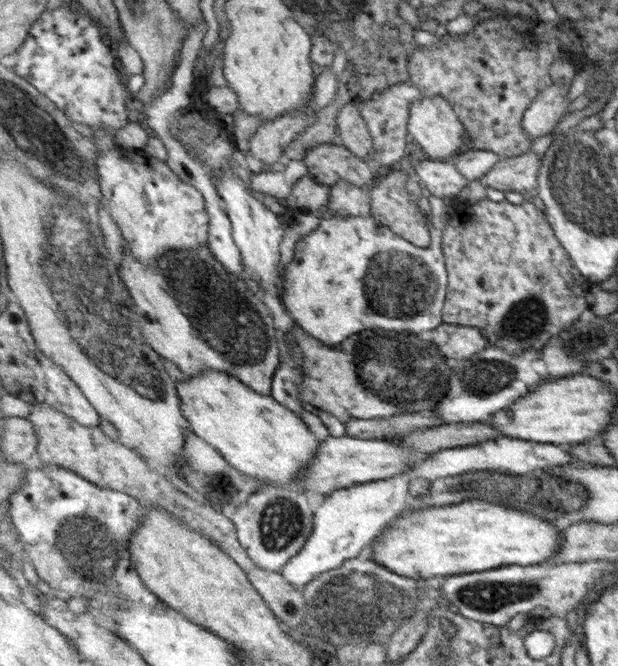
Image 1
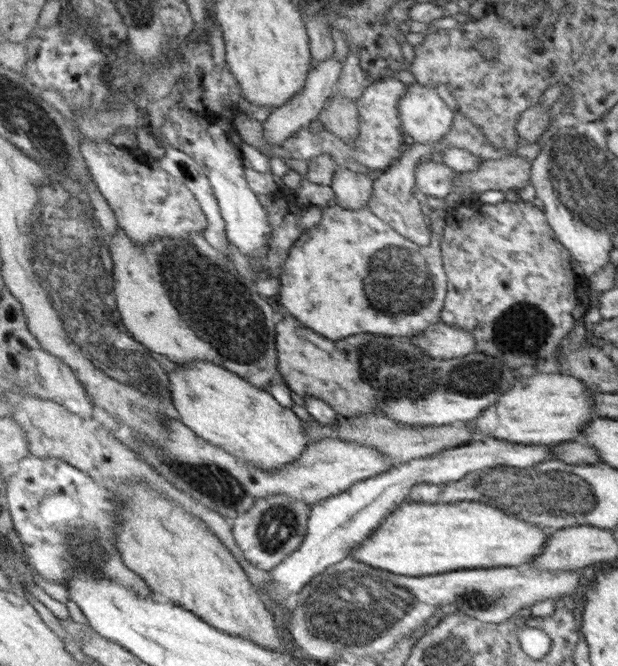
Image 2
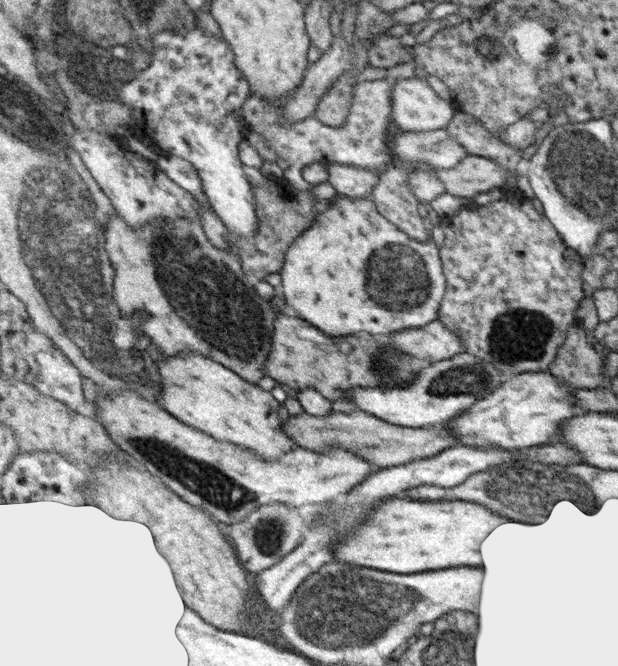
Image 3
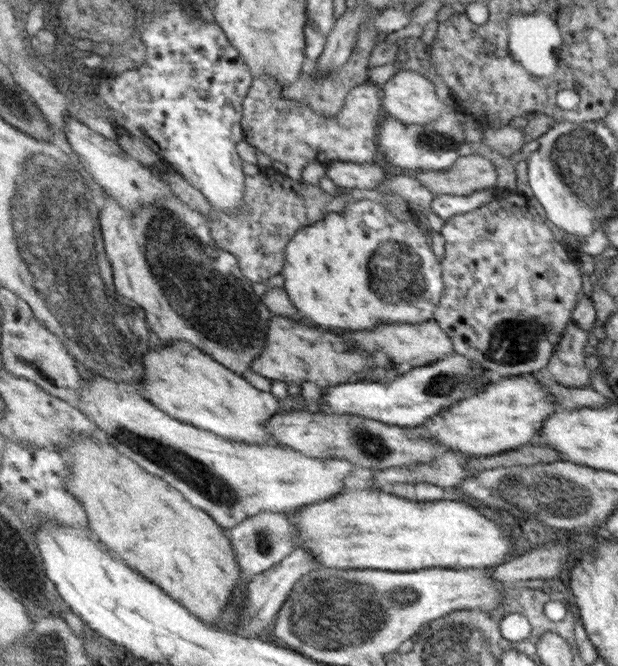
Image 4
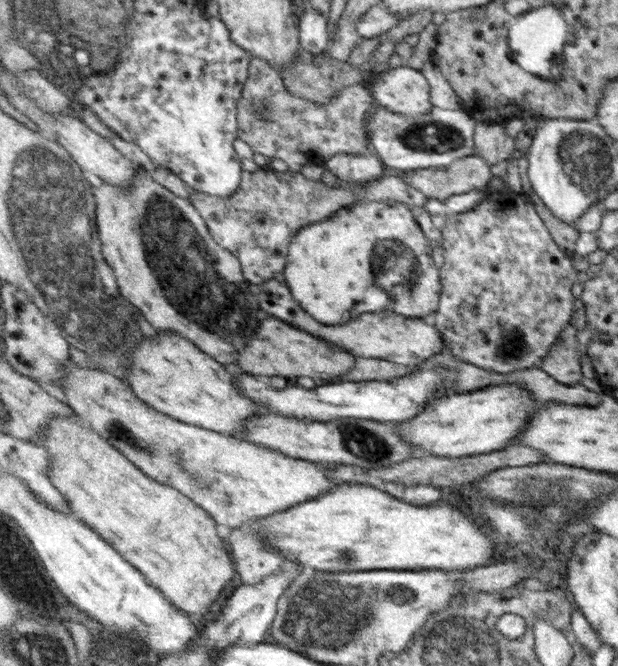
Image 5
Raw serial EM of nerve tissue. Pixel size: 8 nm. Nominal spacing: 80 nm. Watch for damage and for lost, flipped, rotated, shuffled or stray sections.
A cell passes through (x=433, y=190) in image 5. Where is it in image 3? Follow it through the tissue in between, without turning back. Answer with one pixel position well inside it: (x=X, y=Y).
(x=477, y=175)

